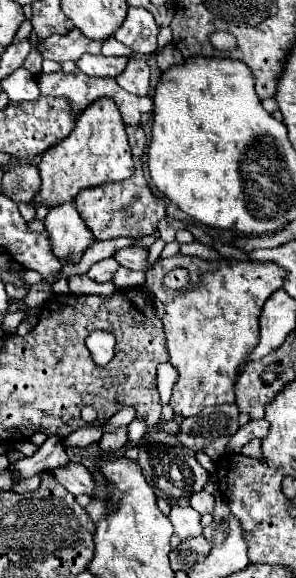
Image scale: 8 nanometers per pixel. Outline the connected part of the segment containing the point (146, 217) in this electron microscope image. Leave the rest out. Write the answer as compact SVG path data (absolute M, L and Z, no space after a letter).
M128 126L128 142L132 148L132 158L134 158L134 174L128 180L122 182L108 182L96 188L84 188L76 196L76 208L82 216L82 220L88 224L88 228L96 234L98 240L110 240L118 236L144 236L144 234L154 234L158 228L158 222L166 216L166 204L164 200L156 198L142 174L142 152L146 148L146 134L142 126Z

